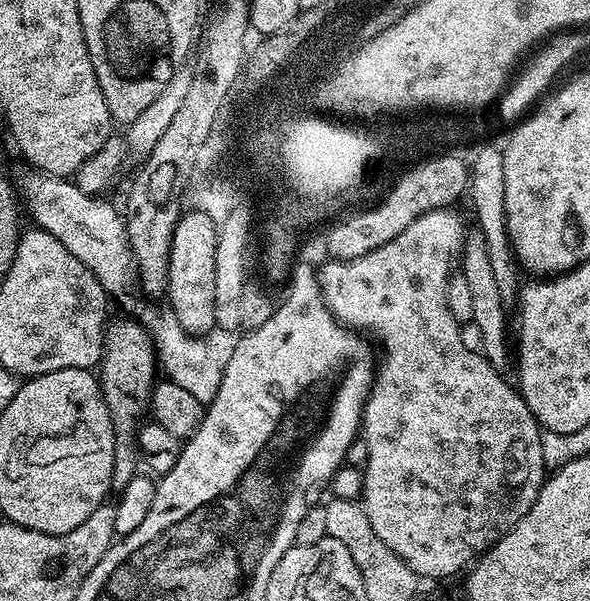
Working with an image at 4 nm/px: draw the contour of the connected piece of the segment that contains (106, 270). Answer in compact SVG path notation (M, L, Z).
M29 171L19 182L19 193L38 228L58 239L71 254L76 255L93 271L106 292L119 299L125 308L135 305L129 294L137 279L131 245L128 243L126 218L104 198L81 191L79 185L68 178L55 177L38 171Z

